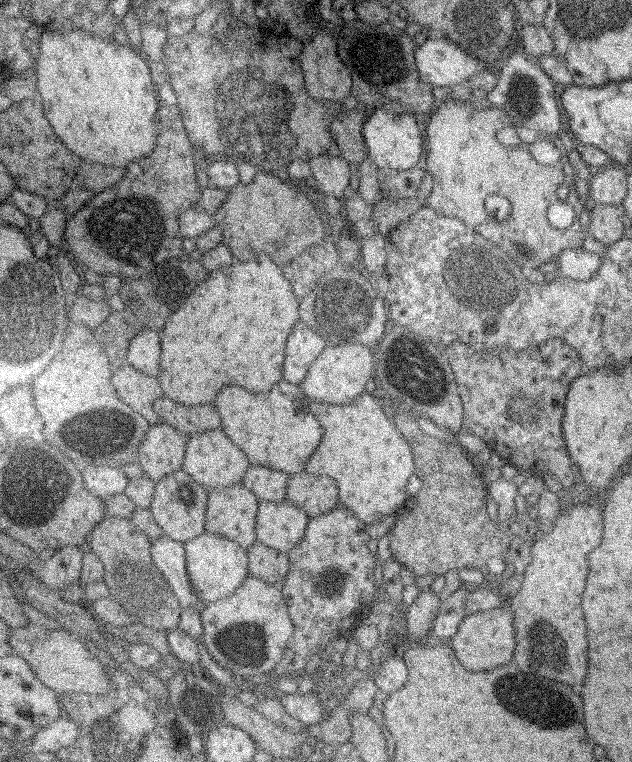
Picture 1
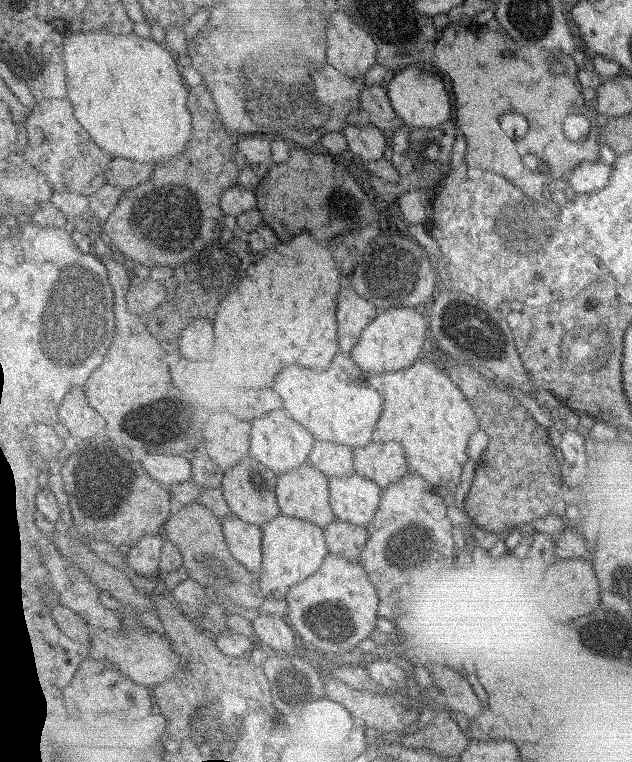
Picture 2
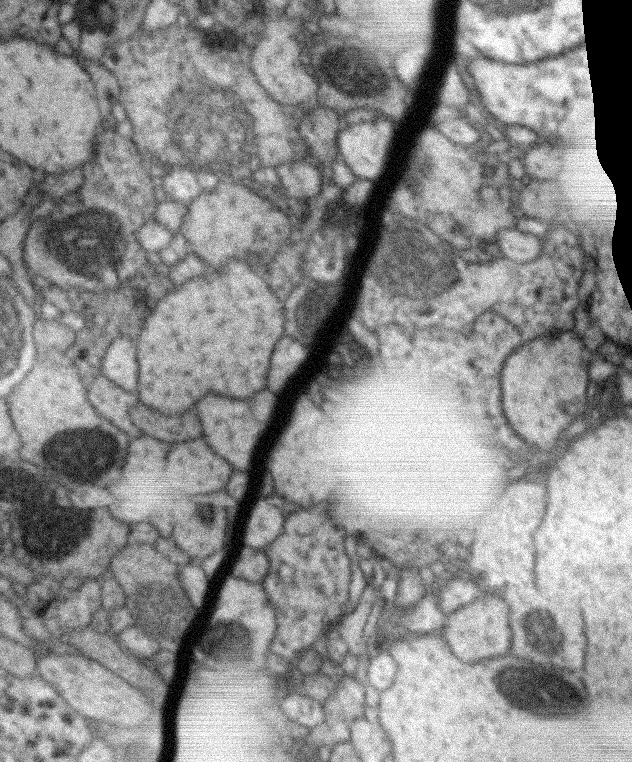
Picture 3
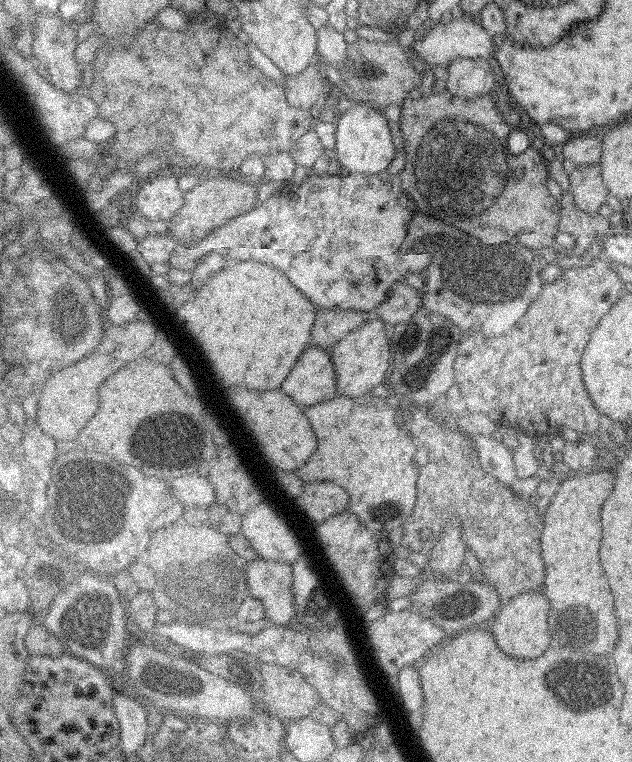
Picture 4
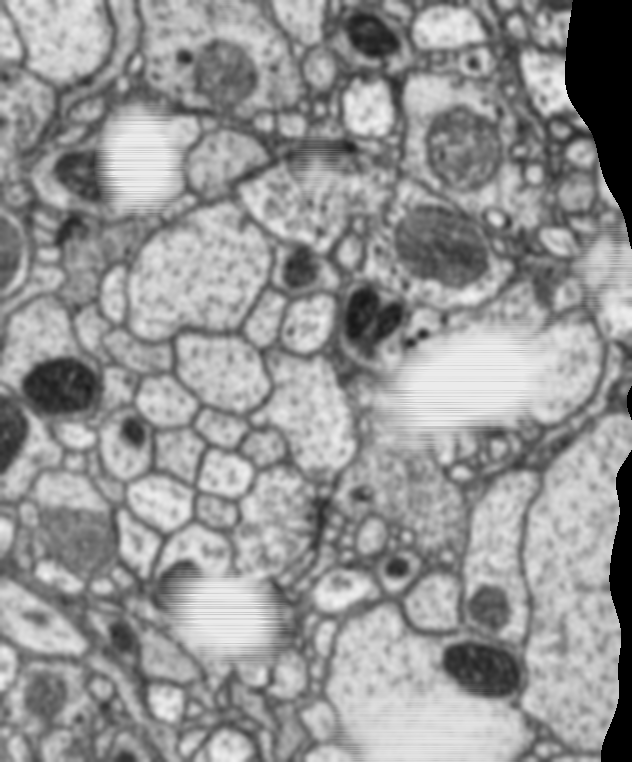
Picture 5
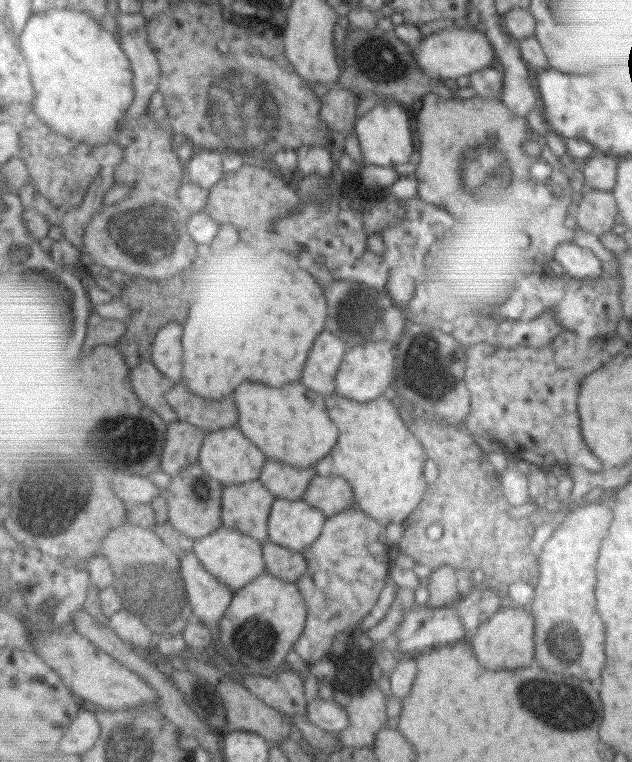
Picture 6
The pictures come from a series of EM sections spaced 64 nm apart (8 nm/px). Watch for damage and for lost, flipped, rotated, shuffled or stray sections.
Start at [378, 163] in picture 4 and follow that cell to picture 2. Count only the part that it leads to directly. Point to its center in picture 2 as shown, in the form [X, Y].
[421, 99]

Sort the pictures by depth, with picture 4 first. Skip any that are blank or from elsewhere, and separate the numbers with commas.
4, 5, 6, 3, 1, 2

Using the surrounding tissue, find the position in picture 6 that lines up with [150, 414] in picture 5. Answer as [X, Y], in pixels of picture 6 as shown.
[216, 465]

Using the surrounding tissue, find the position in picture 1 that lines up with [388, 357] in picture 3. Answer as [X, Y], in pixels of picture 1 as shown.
[458, 373]

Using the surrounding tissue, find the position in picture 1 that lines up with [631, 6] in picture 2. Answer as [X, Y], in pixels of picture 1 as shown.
[627, 101]

